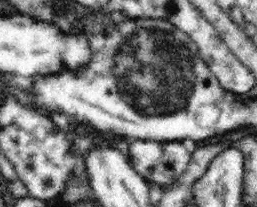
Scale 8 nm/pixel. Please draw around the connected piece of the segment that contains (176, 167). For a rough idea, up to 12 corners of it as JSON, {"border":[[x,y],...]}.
{"border":[[130,141],[148,182],[172,185],[191,160],[182,142]]}

